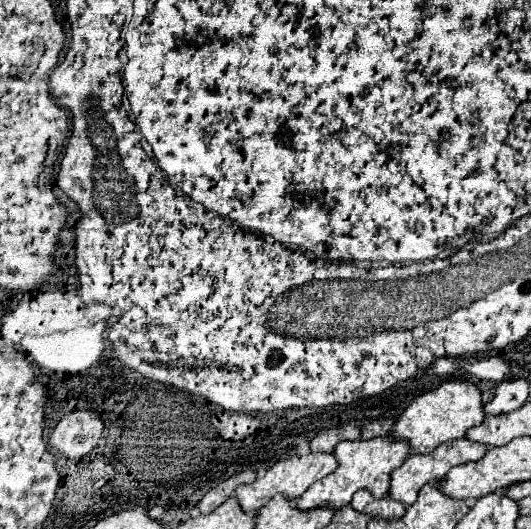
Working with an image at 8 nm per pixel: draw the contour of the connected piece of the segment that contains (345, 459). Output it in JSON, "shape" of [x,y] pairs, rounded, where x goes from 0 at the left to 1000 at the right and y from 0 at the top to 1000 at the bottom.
{"shape":[[[702,828],[702,832],[650,832],[638,836],[627,851],[635,866],[635,888],[608,907],[593,911],[571,938],[556,945],[563,964],[593,964],[601,957],[616,957],[623,964],[646,960],[661,949],[672,926],[691,926],[706,941],[718,941],[733,926],[733,896],[759,877],[770,862],[766,836],[740,836],[733,828]]]}

